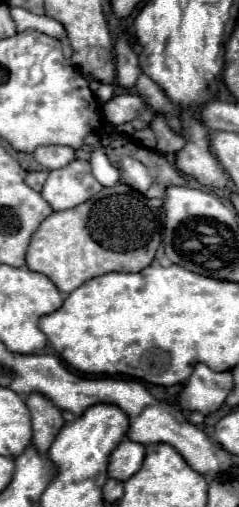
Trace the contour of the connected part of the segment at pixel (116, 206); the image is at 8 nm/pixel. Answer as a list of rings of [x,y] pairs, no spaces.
[[[127,184],[103,188],[87,202],[53,212],[31,238],[27,268],[47,274],[55,286],[69,294],[83,282],[109,272],[139,272],[147,268],[161,242],[159,210]]]

